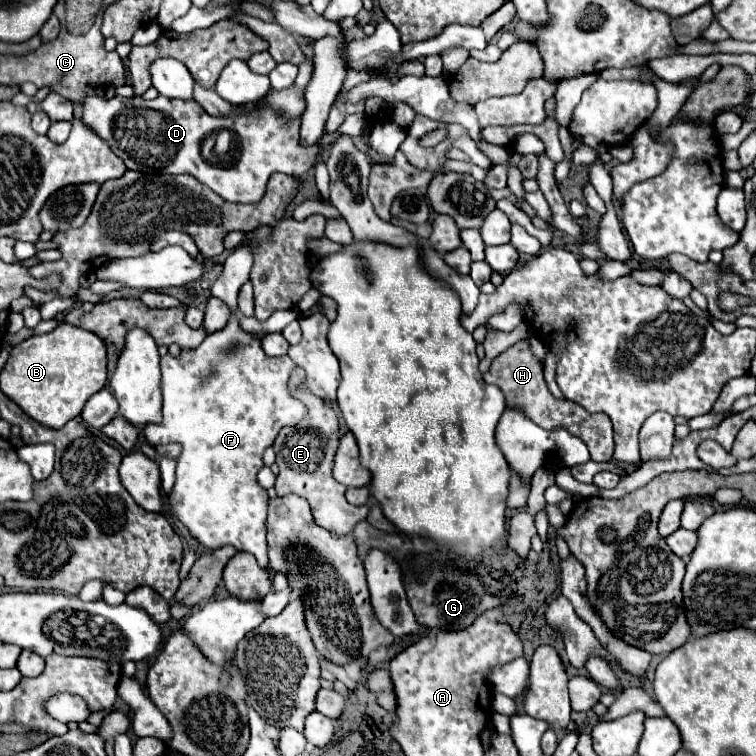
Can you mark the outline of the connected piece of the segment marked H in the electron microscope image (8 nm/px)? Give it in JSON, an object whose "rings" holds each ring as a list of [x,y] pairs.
{"rings":[[[519,340],[515,346],[501,352],[493,360],[491,370],[487,374],[483,374],[483,380],[487,384],[497,384],[505,392],[507,404],[509,406],[519,406],[541,428],[545,428],[545,430],[563,428],[563,430],[571,432],[573,436],[581,438],[587,444],[589,452],[591,452],[591,460],[607,462],[607,460],[613,458],[613,426],[611,426],[611,418],[607,414],[589,414],[585,408],[581,408],[579,404],[575,404],[571,400],[555,398],[549,392],[547,382],[543,378],[543,360],[539,360],[531,352],[531,344],[527,340]]]}

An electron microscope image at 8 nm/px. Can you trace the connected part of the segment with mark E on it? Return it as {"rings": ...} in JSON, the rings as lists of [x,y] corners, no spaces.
{"rings":[[[293,390],[293,394],[309,408],[309,414],[303,422],[299,422],[293,428],[283,428],[279,436],[275,438],[275,452],[277,452],[277,464],[279,474],[275,480],[277,494],[299,494],[307,498],[313,510],[313,518],[319,526],[337,532],[347,534],[355,528],[359,520],[363,520],[369,512],[369,506],[353,506],[345,498],[345,486],[339,484],[331,470],[333,470],[333,456],[339,446],[339,424],[337,416],[321,398],[311,394],[309,390]]]}

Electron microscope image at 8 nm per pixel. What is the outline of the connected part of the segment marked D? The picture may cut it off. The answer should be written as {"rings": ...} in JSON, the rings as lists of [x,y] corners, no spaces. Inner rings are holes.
{"rings":[[[91,94],[91,96],[83,96],[75,108],[79,112],[79,104],[81,104],[81,120],[87,128],[91,128],[95,134],[99,134],[99,138],[103,138],[109,148],[125,162],[125,166],[129,170],[137,170],[137,172],[149,172],[149,174],[191,174],[195,176],[201,184],[209,186],[213,192],[217,192],[221,198],[225,198],[227,202],[243,202],[243,204],[255,204],[263,198],[265,194],[265,186],[271,174],[275,172],[283,172],[289,176],[301,178],[305,176],[311,168],[315,168],[315,164],[319,160],[327,162],[331,148],[335,146],[335,142],[327,144],[325,148],[315,144],[309,148],[299,146],[299,122],[283,122],[283,118],[279,118],[277,114],[273,114],[271,110],[259,110],[259,112],[247,112],[249,116],[209,116],[195,100],[191,102],[179,102],[179,100],[171,100],[171,98],[163,98],[157,96],[155,100],[145,100],[145,98],[123,98],[123,96],[113,96],[109,100],[105,100],[103,96]],[[219,130],[229,130],[235,136],[235,144],[231,146],[231,150],[227,154],[215,154],[213,146],[215,146],[215,136]]]}

